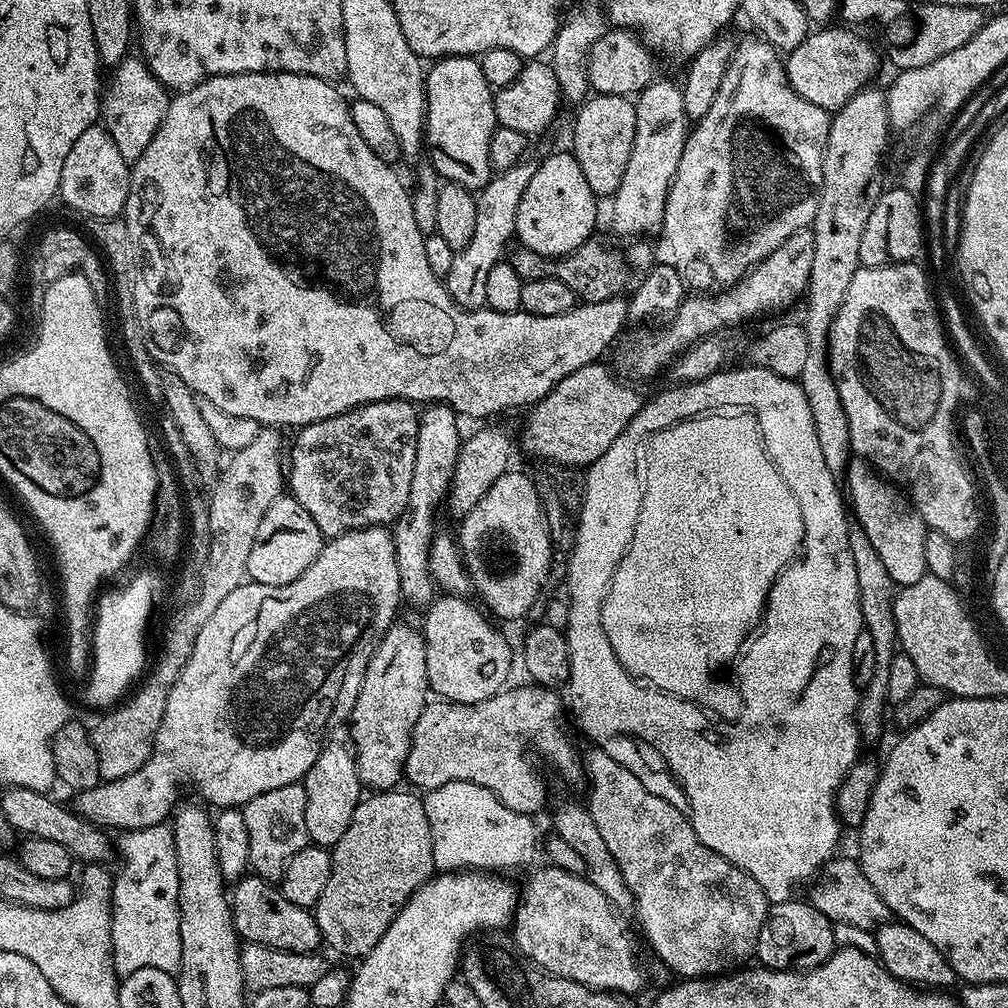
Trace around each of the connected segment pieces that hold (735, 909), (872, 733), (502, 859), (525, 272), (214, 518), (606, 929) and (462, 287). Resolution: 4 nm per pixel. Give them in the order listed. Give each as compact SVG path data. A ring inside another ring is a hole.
M600 748L589 749L582 760L586 780L588 776L586 807L610 854L614 854L618 870L622 870L622 878L632 895L634 913L657 958L680 978L719 976L747 965L756 955L758 934L770 907L758 882L703 844L687 818L670 806L666 798L650 794L626 766L614 762L614 758Z
M852 522L849 523L848 533L850 534L850 554L854 554L854 571L858 573L864 628L870 634L870 638L874 638L874 674L867 677L865 684L868 685L863 685L856 711L860 739L868 745L874 743L884 732L884 716L886 720L886 709L889 707L886 677L890 674L892 657L898 652L894 622L894 585L882 558L878 558L878 550L874 550L870 538L866 538L866 530L862 530L860 524Z
M446 782L423 797L434 846L434 862L440 872L483 870L503 873L503 868L520 868L538 852L533 817L507 808L490 790L474 782Z
M589 238L585 244L578 246L573 252L567 252L564 256L549 258L538 254L534 250L523 246L511 249L510 263L514 270L518 270L521 280L537 280L553 276L558 282L570 286L570 290L576 295L577 301L589 304L590 302L606 302L615 296L624 296L631 293L650 274L652 265L657 263L658 256L654 249L648 245L644 238L632 238L619 248L616 244L607 244L604 240Z
M263 427L249 446L244 446L229 457L228 466L210 498L208 497L209 550L197 600L188 606L179 607L176 614L169 618L164 628L162 648L154 664L155 669L145 675L144 684L140 688L138 686L113 710L105 711L96 725L91 725L90 735L98 754L101 781L121 780L148 761L156 739L157 726L161 724L162 714L165 713L166 698L182 667L189 661L198 632L210 615L214 614L222 599L247 581L250 549L258 534L262 515L283 493L286 484L281 436L283 435L277 429Z
M543 866L528 880L528 885L522 888L522 899L519 901L514 917L514 923L510 928L510 935L516 942L516 948L524 957L533 964L537 964L539 968L543 968L545 972L550 972L554 976L561 976L567 980L578 982L587 988L594 988L598 992L611 992L619 994L625 998L635 997L635 992L640 992L644 988L644 968L640 965L640 960L636 957L636 940L632 937L632 932L628 929L628 924L623 920L621 913L613 908L612 903L606 898L606 894L602 894L602 890L598 890L598 886L594 886L588 881L587 875L579 876L578 874L570 874L561 868L553 868L551 866Z
M525 155L523 160L510 166L510 170L495 173L486 186L475 193L478 219L474 225L474 234L470 237L470 243L454 254L450 274L442 277L450 298L454 298L458 306L475 310L486 305L486 277L495 264L501 263L503 256L500 255L504 247L506 252L508 242L511 243L516 235L518 202L522 202L522 194L526 194L526 186L530 186L530 178L534 178L534 170L538 170L541 162L539 155L532 155Z

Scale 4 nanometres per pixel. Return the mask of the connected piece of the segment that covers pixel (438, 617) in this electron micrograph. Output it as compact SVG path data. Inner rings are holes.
M439 595L429 603L422 623L429 689L455 704L473 704L496 696L507 687L512 670L512 648L507 638L469 602L465 597Z

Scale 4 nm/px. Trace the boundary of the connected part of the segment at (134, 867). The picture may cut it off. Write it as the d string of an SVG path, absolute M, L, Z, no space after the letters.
M165 823L128 831L117 841L122 856L120 870L112 882L111 948L117 975L125 976L135 970L158 969L174 974L181 964L180 895L178 894L177 852L171 827Z

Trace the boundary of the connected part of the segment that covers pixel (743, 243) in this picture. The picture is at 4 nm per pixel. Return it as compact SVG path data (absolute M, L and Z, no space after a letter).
M749 34L744 41L737 43L732 49L732 57L726 66L726 78L722 78L722 86L718 86L718 94L714 94L714 102L710 111L700 120L695 121L694 127L688 133L688 141L684 143L682 158L678 162L678 170L674 174L672 184L668 188L666 210L664 211L664 227L662 237L668 243L668 256L677 274L684 280L685 289L696 294L719 294L726 288L732 287L744 279L756 265L763 262L778 246L790 238L798 230L809 227L818 210L818 198L822 186L822 158L828 131L832 125L830 114L822 106L814 106L814 102L806 102L788 81L781 53L775 50L767 41L756 34Z

